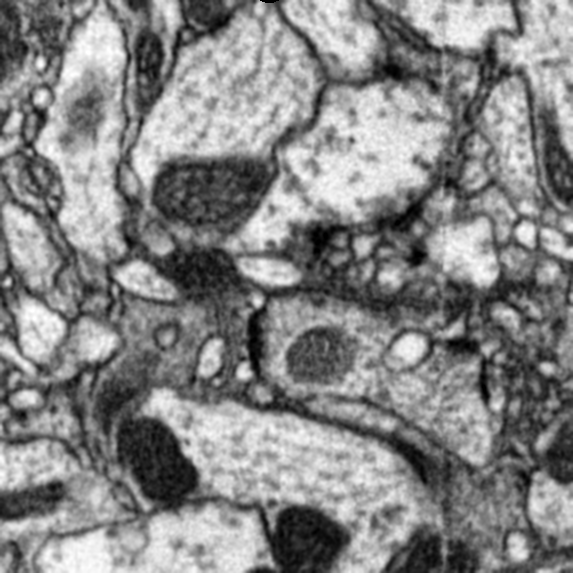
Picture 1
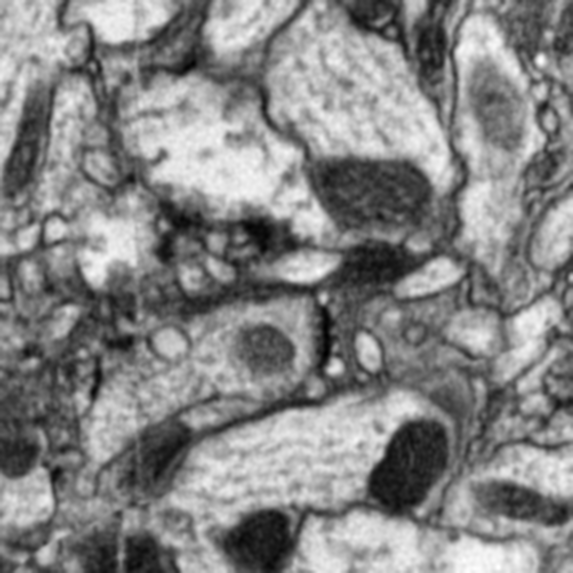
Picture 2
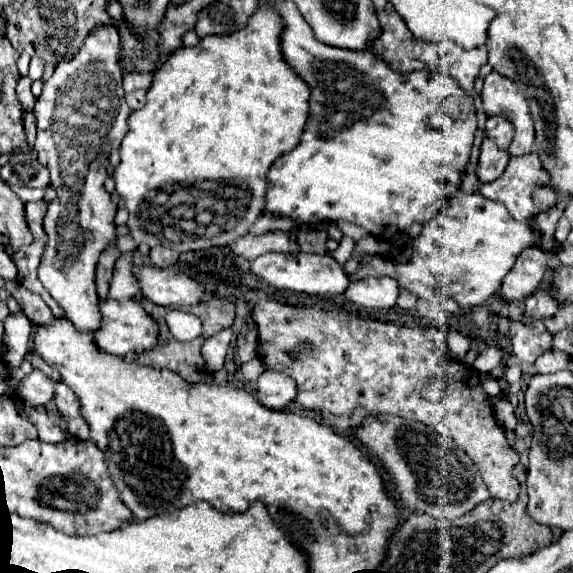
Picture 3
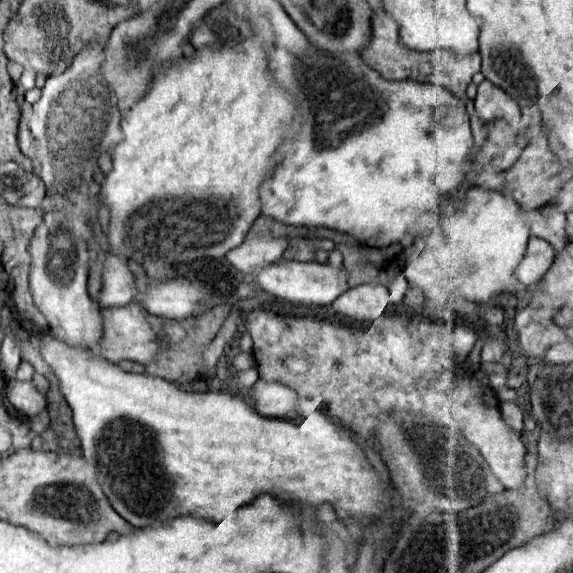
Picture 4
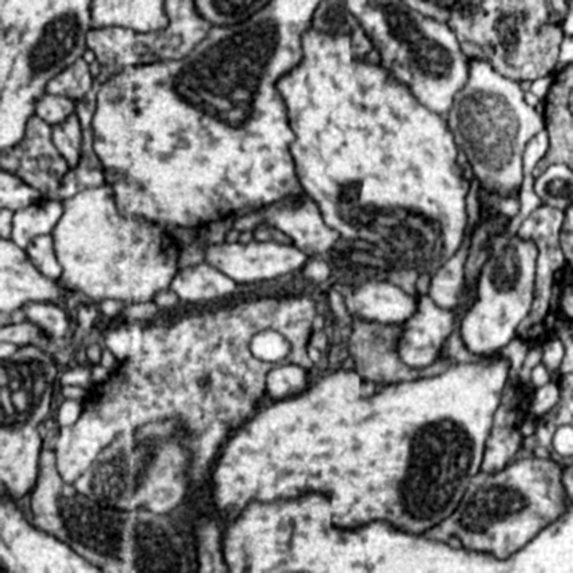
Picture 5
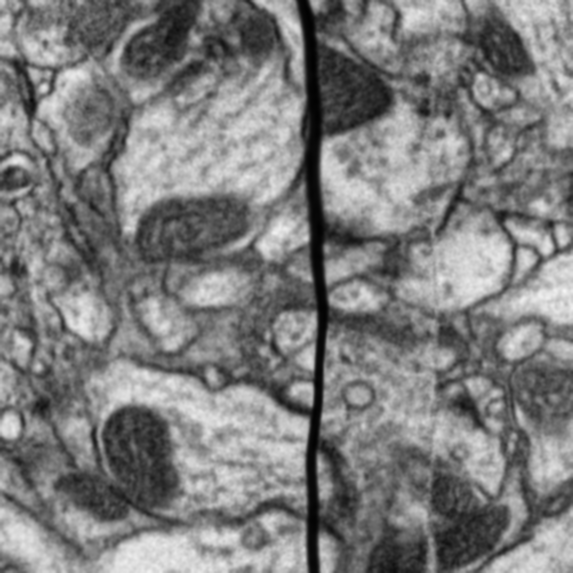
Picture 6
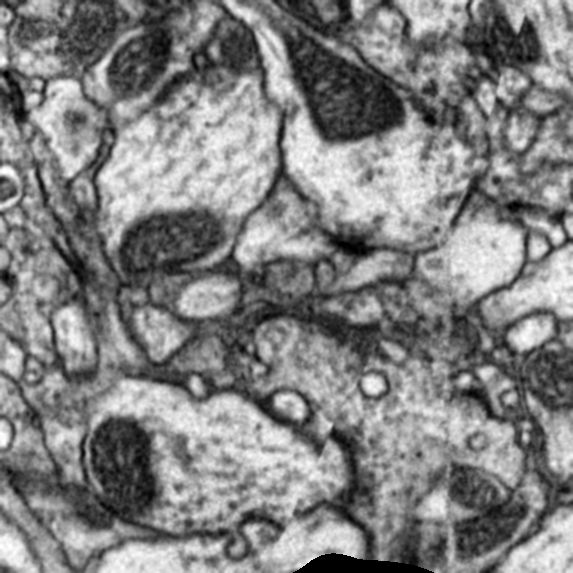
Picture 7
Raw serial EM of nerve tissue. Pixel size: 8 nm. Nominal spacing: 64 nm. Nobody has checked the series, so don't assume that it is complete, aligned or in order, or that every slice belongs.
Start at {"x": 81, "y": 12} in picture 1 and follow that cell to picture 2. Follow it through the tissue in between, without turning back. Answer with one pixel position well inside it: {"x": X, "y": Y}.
{"x": 487, "y": 1}

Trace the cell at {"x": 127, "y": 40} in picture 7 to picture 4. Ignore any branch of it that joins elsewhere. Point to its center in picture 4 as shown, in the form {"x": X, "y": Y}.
{"x": 140, "y": 49}

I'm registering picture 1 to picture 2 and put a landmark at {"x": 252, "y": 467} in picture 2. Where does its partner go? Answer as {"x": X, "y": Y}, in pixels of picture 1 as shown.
{"x": 312, "y": 463}

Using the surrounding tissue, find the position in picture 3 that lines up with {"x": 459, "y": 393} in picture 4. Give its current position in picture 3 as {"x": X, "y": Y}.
{"x": 452, "y": 402}

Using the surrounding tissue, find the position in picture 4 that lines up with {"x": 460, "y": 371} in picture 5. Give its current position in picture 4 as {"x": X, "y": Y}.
{"x": 104, "y": 368}

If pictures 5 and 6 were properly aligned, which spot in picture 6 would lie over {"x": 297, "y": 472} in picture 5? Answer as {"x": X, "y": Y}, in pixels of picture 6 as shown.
{"x": 290, "y": 483}

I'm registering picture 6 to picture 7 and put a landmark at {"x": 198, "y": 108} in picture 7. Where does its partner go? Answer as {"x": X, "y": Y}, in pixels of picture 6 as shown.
{"x": 218, "y": 97}

